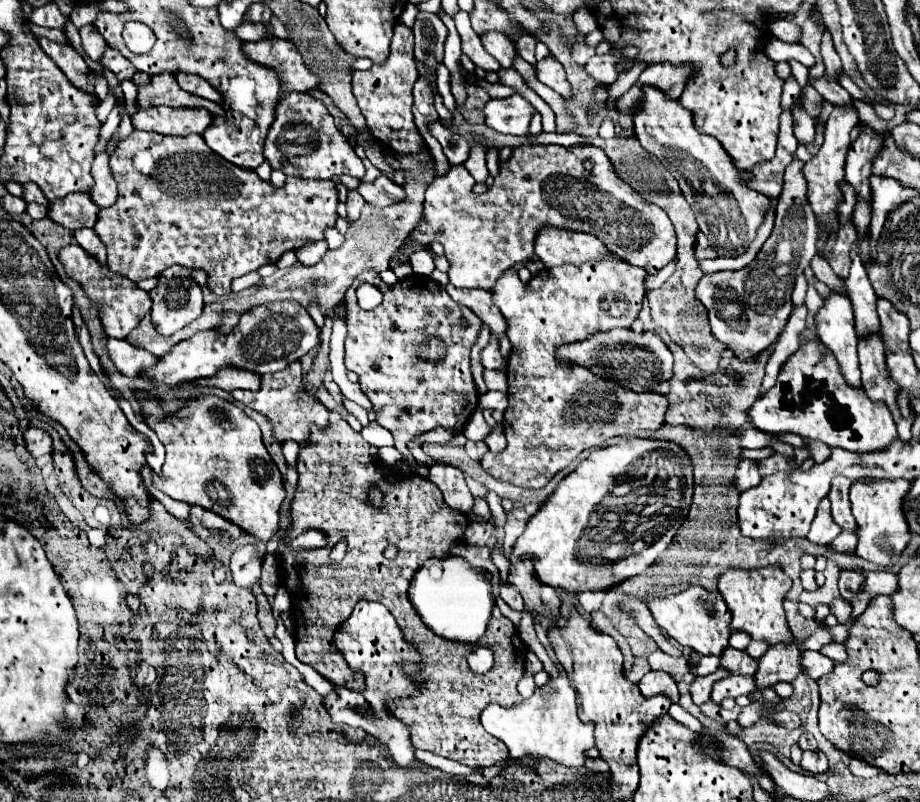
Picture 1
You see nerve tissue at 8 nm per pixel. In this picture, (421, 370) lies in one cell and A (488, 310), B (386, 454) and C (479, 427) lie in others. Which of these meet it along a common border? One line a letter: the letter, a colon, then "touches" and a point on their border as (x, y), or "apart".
A: touches (463, 305)
B: touches (400, 452)
C: touches (469, 419)

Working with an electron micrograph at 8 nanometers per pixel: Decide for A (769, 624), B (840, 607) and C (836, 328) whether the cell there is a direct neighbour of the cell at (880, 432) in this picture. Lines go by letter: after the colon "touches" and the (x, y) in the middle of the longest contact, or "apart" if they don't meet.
A: apart
B: apart
C: touches (838, 364)

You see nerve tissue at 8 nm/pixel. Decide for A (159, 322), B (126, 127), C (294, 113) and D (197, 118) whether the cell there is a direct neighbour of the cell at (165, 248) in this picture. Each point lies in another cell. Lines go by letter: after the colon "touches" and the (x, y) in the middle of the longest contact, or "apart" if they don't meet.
A: touches (176, 264)
B: touches (124, 138)
C: touches (309, 178)
D: touches (167, 134)

